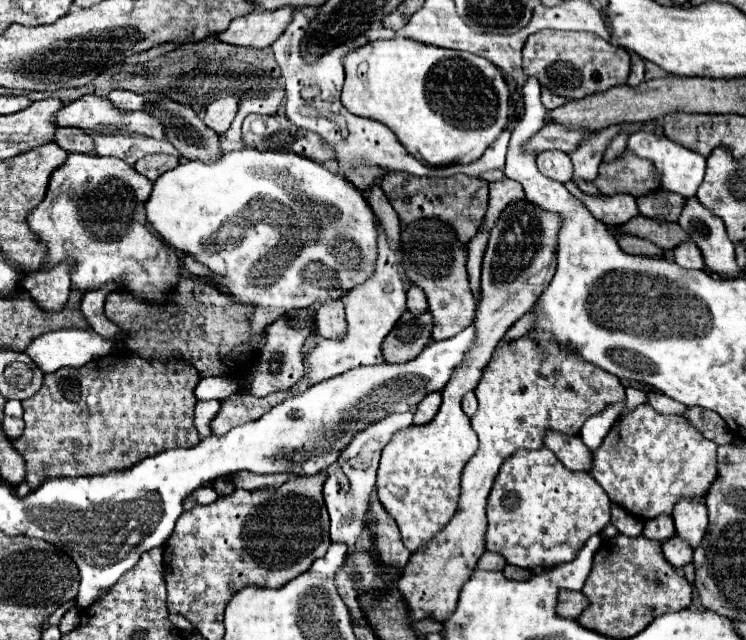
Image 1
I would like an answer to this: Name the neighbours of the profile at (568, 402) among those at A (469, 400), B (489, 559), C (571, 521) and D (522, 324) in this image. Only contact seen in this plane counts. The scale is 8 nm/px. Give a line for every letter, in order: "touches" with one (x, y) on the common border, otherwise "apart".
A: touches (477, 403)
B: touches (479, 558)
C: touches (493, 485)
D: touches (514, 339)

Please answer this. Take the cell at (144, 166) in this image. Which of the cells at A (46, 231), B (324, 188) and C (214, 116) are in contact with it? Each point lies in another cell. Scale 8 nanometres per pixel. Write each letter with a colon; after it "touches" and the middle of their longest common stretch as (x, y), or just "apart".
A: touches (142, 175)
B: touches (165, 172)
C: apart

